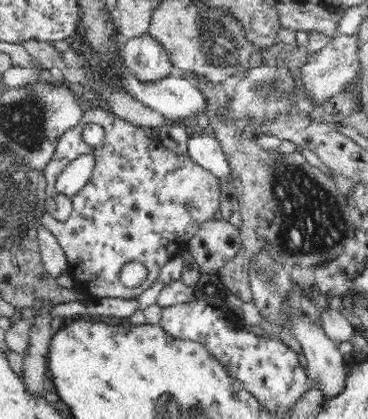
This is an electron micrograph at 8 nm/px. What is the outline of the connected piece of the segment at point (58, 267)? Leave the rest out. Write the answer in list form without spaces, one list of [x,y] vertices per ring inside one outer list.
[[[42,223],[35,233],[37,238],[37,249],[40,260],[50,275],[58,277],[61,273],[67,271],[68,264],[65,258],[65,252],[61,244],[52,231],[49,231]]]

